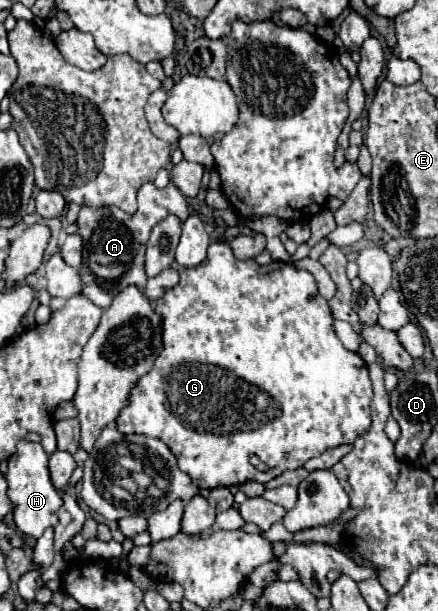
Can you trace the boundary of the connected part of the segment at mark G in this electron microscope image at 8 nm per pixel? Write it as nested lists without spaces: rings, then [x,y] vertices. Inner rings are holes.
[[[215,242],[209,246],[207,260],[201,262],[195,268],[179,268],[181,280],[177,286],[169,288],[157,302],[155,310],[163,318],[163,352],[157,356],[153,370],[143,376],[137,386],[133,388],[129,396],[129,406],[125,406],[117,418],[117,428],[121,434],[145,434],[151,438],[159,438],[169,446],[169,450],[175,454],[179,468],[191,476],[193,482],[197,482],[199,488],[219,488],[219,486],[235,486],[249,480],[255,482],[269,482],[271,478],[283,474],[285,470],[297,470],[301,468],[309,458],[315,458],[317,454],[323,454],[329,448],[337,448],[343,444],[353,444],[361,434],[369,430],[371,414],[369,404],[373,398],[369,370],[365,360],[357,352],[351,352],[343,348],[339,342],[335,330],[333,330],[333,316],[329,310],[327,300],[317,292],[315,280],[307,270],[295,268],[291,262],[271,262],[265,266],[259,266],[255,260],[237,260],[233,256],[233,250],[227,242]],[[257,456],[269,466],[269,472],[259,472],[249,458]]]

